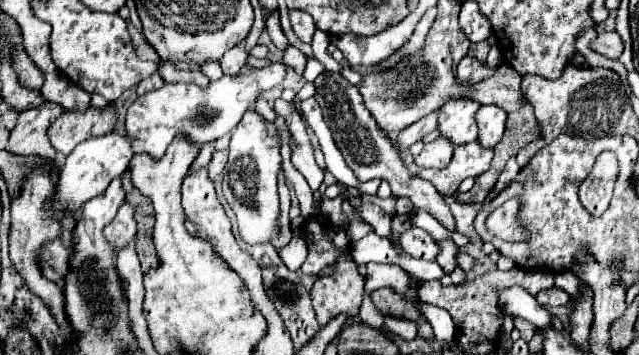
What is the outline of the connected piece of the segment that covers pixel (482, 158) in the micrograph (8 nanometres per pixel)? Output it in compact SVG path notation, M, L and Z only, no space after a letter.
M473 141L473 143L457 147L451 163L443 171L421 169L415 173L415 177L431 181L443 197L449 197L449 195L457 193L463 179L479 177L485 169L489 169L491 159L493 159L493 151L481 149L481 145L477 141Z

